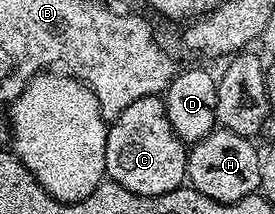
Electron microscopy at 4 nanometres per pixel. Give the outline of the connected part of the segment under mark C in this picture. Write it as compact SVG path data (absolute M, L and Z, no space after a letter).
M160 97L135 100L107 129L105 173L108 181L139 196L159 196L182 189L187 178L187 146L171 128L167 108Z

